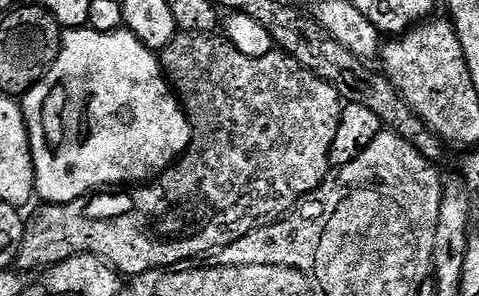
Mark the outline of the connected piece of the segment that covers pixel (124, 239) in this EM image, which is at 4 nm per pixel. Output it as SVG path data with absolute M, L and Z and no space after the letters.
M178 32L172 38L172 42L168 42L168 46L161 49L160 63L170 87L174 89L186 113L186 117L190 120L192 135L190 137L190 145L188 145L186 151L181 153L178 159L161 176L157 177L153 182L146 182L141 186L135 187L133 191L118 190L115 191L118 193L113 196L110 193L113 191L102 190L97 194L91 195L89 199L74 200L71 204L43 203L41 205L42 209L34 217L29 217L26 220L24 238L20 242L20 250L16 261L19 269L38 268L38 270L45 270L50 265L59 263L79 252L88 252L99 256L126 278L140 276L146 271L154 269L169 269L171 266L193 261L190 260L193 256L202 256L205 252L211 251L210 253L213 253L217 249L227 248L232 242L250 235L263 222L269 221L274 217L281 218L285 216L300 200L318 192L321 184L328 179L328 173L332 168L329 160L329 148L332 146L332 140L336 135L338 123L341 122L344 102L338 97L338 91L328 82L324 82L324 78L312 74L310 68L300 66L300 62L292 59L287 52L273 50L268 54L264 54L263 57L246 57L239 50L236 50L236 46L229 43L225 35Z

